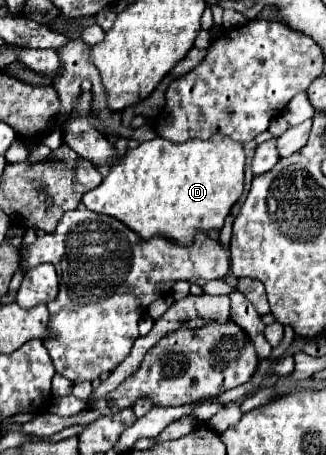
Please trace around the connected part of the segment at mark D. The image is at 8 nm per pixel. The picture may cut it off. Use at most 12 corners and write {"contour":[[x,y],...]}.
{"contour":[[227,135],[129,149],[83,195],[95,213],[189,245],[244,191]]}

